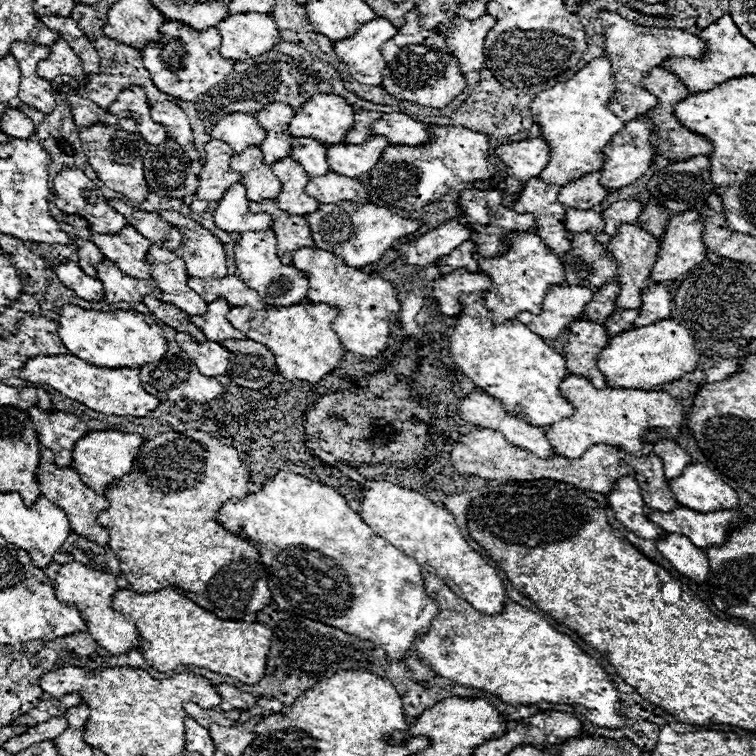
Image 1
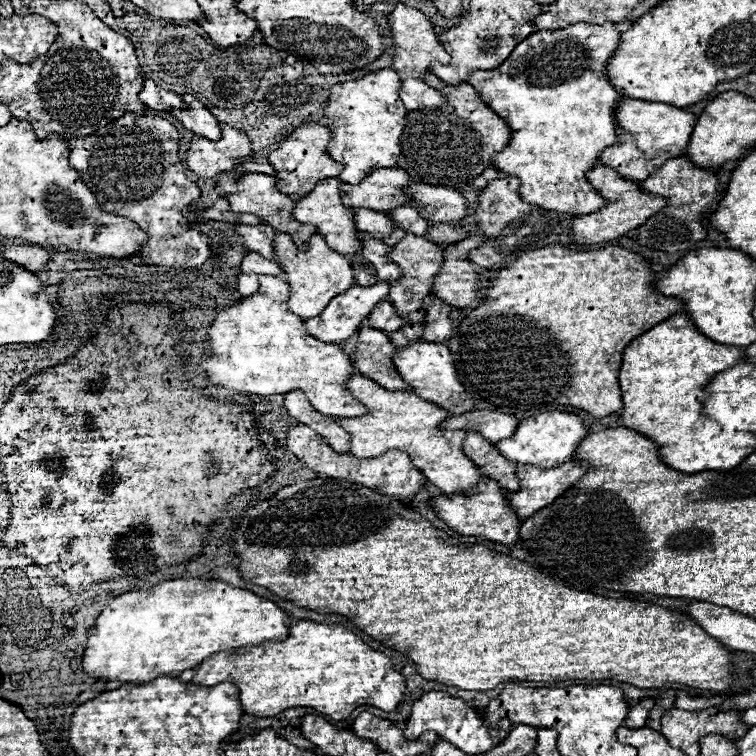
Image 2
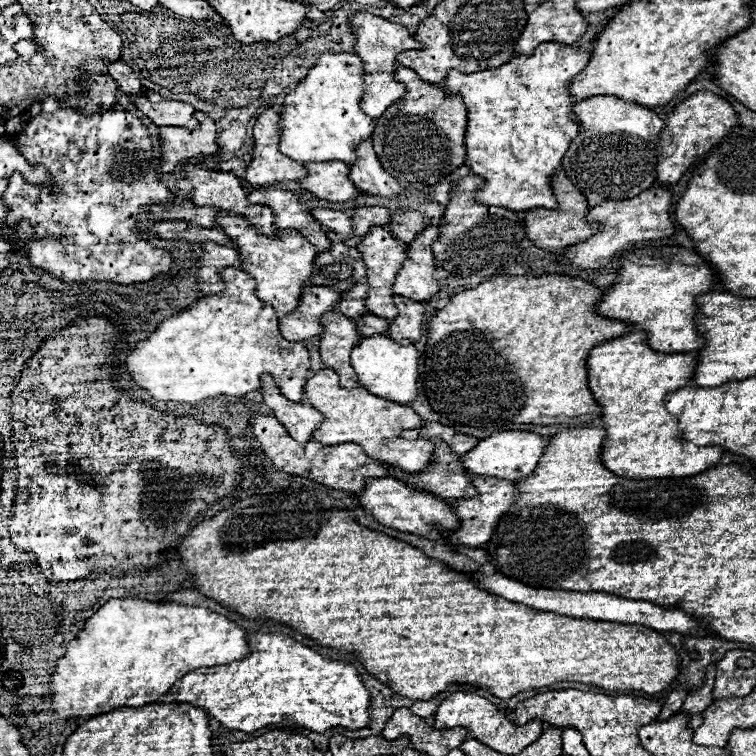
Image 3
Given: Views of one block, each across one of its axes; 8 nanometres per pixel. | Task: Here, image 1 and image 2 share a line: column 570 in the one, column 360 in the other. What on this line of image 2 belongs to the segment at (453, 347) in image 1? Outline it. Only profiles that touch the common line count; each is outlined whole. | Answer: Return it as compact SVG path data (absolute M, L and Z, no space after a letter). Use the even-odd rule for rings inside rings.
M258 276L258 282L260 288L256 294L246 296L238 300L234 306L226 308L222 314L214 318L212 322L214 330L208 328L210 356L200 364L208 380L226 390L236 390L236 392L246 392L256 396L272 396L272 394L286 394L290 390L302 390L308 396L310 404L324 416L352 418L352 416L366 414L366 408L356 398L352 398L344 388L346 378L354 374L350 360L342 354L342 350L336 344L324 344L312 338L304 328L304 320L286 308L290 296L288 282L276 276Z

